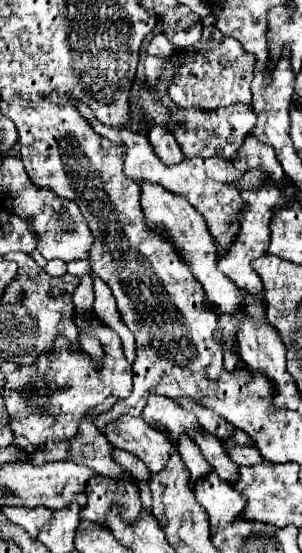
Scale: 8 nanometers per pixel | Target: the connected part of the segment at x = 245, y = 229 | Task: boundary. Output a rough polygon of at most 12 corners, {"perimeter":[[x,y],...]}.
{"perimeter":[[273,189],[241,191],[239,233],[219,265],[265,301],[251,263],[269,247],[269,217],[285,205]]}

